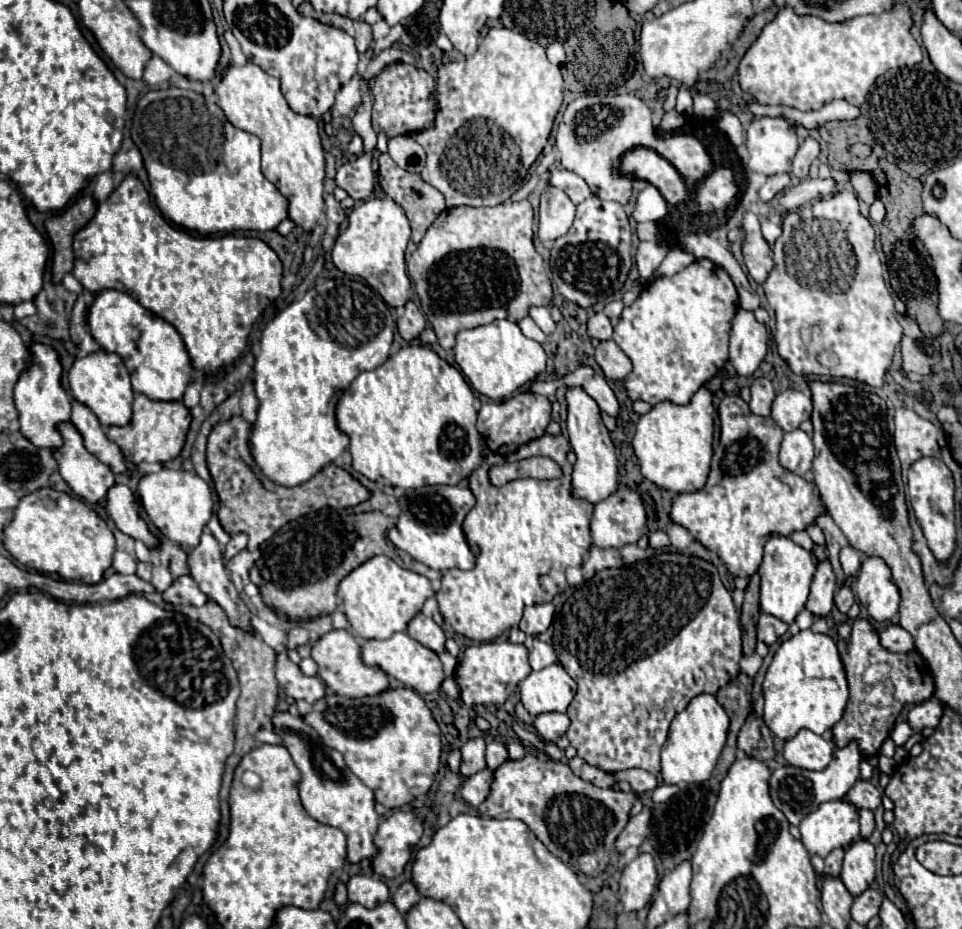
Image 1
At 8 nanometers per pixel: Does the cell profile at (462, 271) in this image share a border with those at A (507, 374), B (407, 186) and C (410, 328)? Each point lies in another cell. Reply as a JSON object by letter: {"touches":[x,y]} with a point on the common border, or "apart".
{"A":{"touches":[480,326]},"B":{"touches":[430,226]},"C":{"touches":[422,313]}}

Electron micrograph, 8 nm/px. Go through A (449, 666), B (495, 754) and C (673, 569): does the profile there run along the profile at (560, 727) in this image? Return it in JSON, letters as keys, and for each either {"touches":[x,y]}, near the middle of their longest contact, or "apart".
{"A":"apart","B":"apart","C":{"touches":[569,723]}}

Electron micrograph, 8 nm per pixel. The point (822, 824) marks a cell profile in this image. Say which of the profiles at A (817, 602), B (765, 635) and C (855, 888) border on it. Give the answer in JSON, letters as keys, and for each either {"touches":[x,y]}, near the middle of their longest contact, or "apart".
{"A":"apart","B":"apart","C":{"touches":[853,842]}}

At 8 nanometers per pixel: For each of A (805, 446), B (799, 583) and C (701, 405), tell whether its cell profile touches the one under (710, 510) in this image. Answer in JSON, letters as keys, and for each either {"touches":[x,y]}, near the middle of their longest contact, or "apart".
{"A":{"touches":[781,463]},"B":{"touches":[764,544]},"C":{"touches":[705,481]}}

